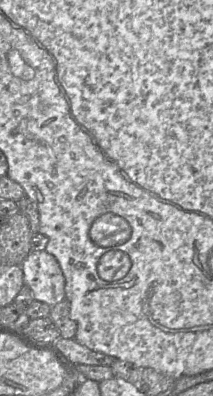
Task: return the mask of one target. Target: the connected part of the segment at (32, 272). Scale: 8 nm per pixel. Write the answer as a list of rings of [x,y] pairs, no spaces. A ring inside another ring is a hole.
[[[31,251],[22,263],[24,285],[28,286],[34,300],[55,306],[65,296],[65,277],[57,259],[47,252]]]

